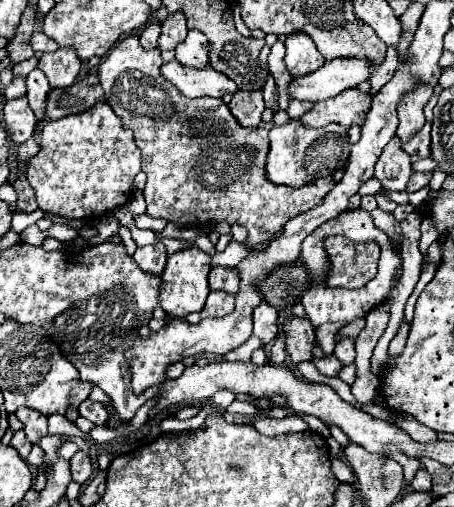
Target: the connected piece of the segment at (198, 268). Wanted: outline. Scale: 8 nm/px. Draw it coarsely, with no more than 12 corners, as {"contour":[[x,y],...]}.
{"contour":[[187,248],[167,258],[159,306],[171,318],[199,312],[211,256]]}

